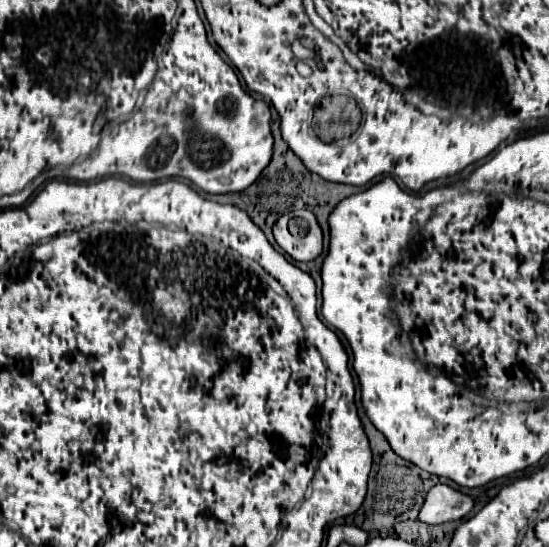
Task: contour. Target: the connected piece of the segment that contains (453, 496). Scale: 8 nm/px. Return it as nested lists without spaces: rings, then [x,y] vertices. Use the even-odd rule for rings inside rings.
[[[437,484],[427,492],[417,520],[425,524],[453,522],[453,520],[461,520],[463,516],[467,516],[471,508],[473,508],[471,496],[461,494],[459,490],[453,490],[451,486]]]

